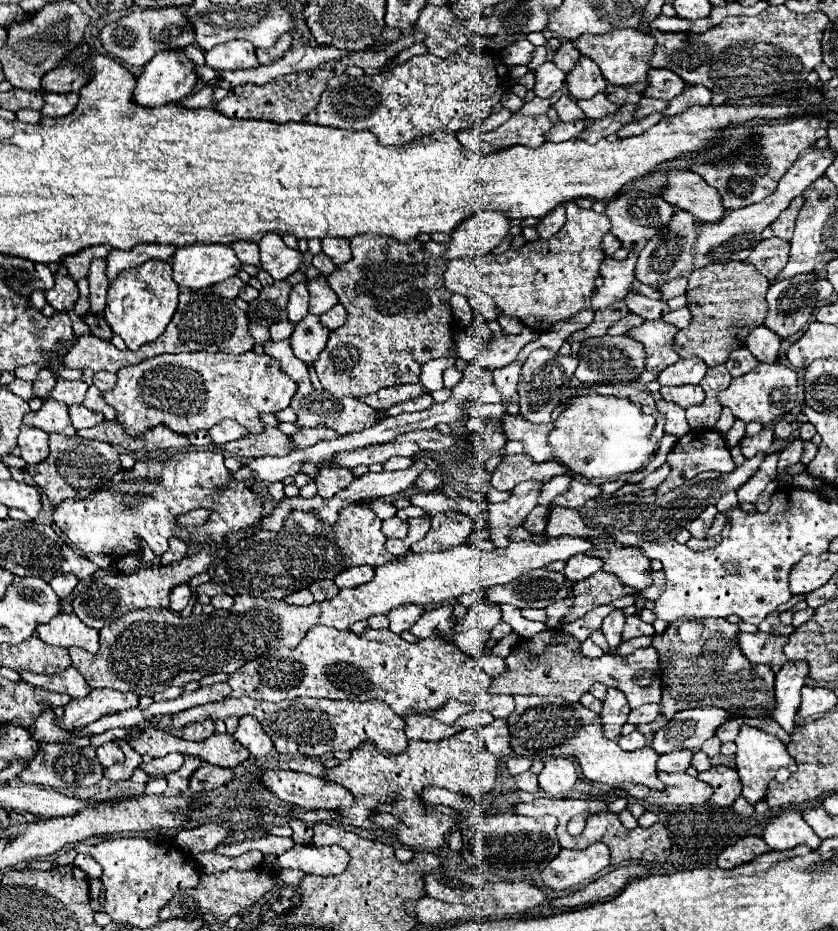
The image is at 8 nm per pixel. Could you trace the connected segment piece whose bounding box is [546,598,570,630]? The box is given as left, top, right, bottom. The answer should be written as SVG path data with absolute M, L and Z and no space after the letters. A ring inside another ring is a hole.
M570 598L566 600L566 602L554 602L550 608L546 608L546 616L548 616L548 620L546 620L546 628L558 628L560 626L560 618L562 618L562 612L566 610L566 608L570 608Z

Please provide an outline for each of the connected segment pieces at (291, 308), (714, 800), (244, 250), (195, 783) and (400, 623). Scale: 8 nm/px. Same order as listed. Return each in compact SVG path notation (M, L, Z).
M296 284L292 288L286 310L288 310L288 320L292 324L298 324L308 314L308 288L306 288L306 284Z
M712 766L710 770L700 772L696 778L712 786L714 794L708 800L708 804L712 804L712 806L724 806L724 808L728 808L740 796L742 784L740 784L738 774L736 774L734 768Z
M232 242L230 246L244 264L260 266L260 254L258 254L258 244L256 242Z
M202 764L190 780L190 790L196 794L210 792L210 790L216 790L216 788L228 784L232 778L234 778L234 772L230 768L222 768L222 766L214 766L214 764Z
M404 604L402 608L396 608L394 612L388 614L390 620L390 630L394 634L400 634L404 630L410 630L414 626L414 622L426 612L426 608L416 606L416 604Z

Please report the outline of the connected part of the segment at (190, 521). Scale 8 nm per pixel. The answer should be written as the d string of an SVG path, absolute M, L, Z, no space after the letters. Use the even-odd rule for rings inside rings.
M198 508L198 510L194 510L194 512L186 512L186 514L178 516L178 524L180 524L182 528L186 528L186 526L202 526L202 524L208 520L210 514L212 514L212 510L208 510L208 508Z

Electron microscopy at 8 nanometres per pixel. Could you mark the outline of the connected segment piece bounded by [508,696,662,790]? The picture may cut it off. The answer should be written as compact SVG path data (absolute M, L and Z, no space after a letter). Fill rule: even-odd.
M514 696L516 708L508 716L510 728L510 746L518 756L570 756L578 760L584 776L592 782L606 786L620 786L622 782L636 782L648 788L660 790L662 782L656 776L658 754L646 746L642 750L624 752L616 742L602 736L600 716L582 704L568 704L562 698L554 696Z

